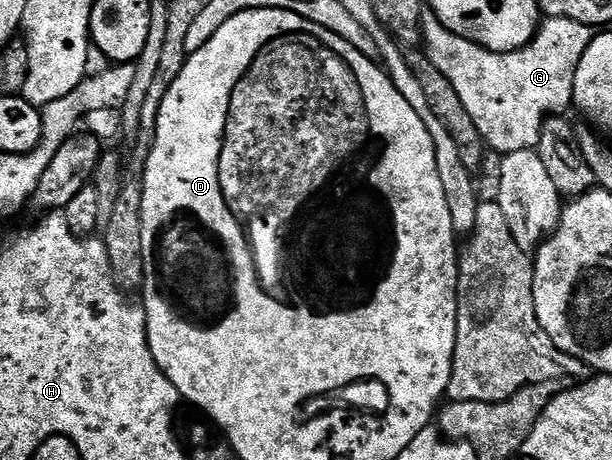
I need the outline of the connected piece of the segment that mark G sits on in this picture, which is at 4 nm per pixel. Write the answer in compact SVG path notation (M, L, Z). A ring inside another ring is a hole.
M557 17L535 36L533 42L516 51L492 51L483 47L473 38L454 39L450 43L448 59L458 72L468 79L477 91L477 98L486 102L486 115L494 122L494 131L490 135L489 146L503 156L510 157L520 151L537 148L542 139L542 130L546 127L546 118L562 111L574 99L574 82L578 79L578 66L583 66L594 42L595 32L589 26L575 19Z

